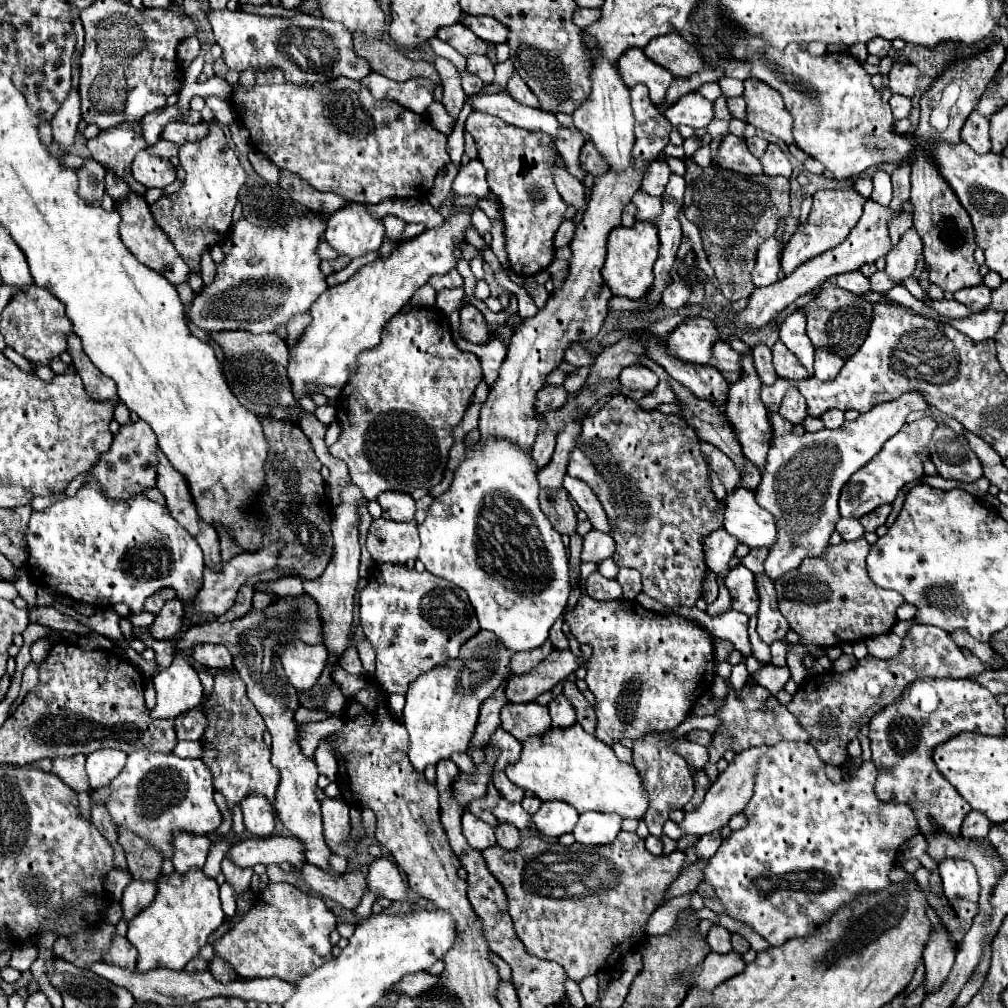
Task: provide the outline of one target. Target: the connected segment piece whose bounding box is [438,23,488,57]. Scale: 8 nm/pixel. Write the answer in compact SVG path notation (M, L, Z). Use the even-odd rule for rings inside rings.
M456 23L452 27L442 27L438 31L438 39L450 43L464 57L466 55L486 55L486 51L488 51L488 43L480 41L480 37L476 37L462 23Z

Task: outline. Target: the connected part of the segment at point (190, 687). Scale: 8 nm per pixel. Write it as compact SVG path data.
M176 657L168 669L160 671L154 677L154 687L158 695L156 707L150 711L154 719L174 719L196 707L204 697L198 673L184 657Z

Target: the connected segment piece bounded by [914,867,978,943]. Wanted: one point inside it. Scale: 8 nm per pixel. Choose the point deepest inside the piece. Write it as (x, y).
(957, 915)

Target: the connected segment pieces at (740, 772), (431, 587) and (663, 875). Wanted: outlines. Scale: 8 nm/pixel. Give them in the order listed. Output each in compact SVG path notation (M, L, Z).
M754 747L754 749L746 749L734 755L734 759L728 763L726 771L718 775L718 781L712 783L712 787L706 791L704 801L692 811L684 815L684 821L680 823L680 829L686 835L706 835L712 831L720 831L732 815L742 813L742 809L748 805L750 797L752 797L752 789L754 789L754 775L756 775L756 765L760 761L760 757L768 751L768 747Z
M376 563L372 565L368 583L360 593L360 623L362 623L366 639L376 651L374 677L376 681L380 681L380 685L384 685L384 691L390 695L392 693L404 695L408 685L420 673L426 673L432 667L442 665L448 659L454 659L460 647L480 631L476 613L464 589L452 585L450 581L434 577L428 571L424 573L410 571L406 565L376 565Z
M622 831L612 845L580 845L570 847L562 843L550 843L540 837L522 837L520 849L508 853L500 845L482 851L482 857L490 873L504 887L508 897L508 913L514 919L518 939L526 951L548 961L556 961L564 967L566 975L580 981L588 975L596 975L600 969L614 967L626 953L634 951L646 937L646 921L664 899L666 889L678 879L686 855L674 851L670 855L652 855L646 851L644 841L636 833Z

